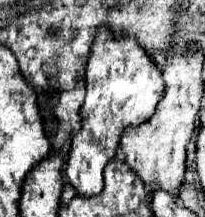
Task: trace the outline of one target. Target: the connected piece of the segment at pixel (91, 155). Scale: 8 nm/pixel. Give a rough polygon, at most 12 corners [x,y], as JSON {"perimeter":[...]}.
{"perimeter":[[98,29],[82,131],[64,177],[104,187],[128,127],[146,123],[164,79],[134,39]]}

